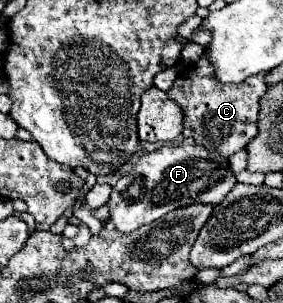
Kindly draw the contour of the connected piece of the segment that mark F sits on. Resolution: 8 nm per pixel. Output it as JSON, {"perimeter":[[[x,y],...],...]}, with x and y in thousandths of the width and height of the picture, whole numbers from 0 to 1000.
{"perimeter":[[[654,455],[625,482],[576,482],[548,502],[505,508],[470,554],[420,587],[378,667],[392,686],[385,726],[420,766],[470,766],[633,680],[675,680],[689,667],[767,680],[788,653],[802,653],[830,601],[837,594],[802,548],[802,521],[774,521],[760,495],[703,482],[682,455]]]}

